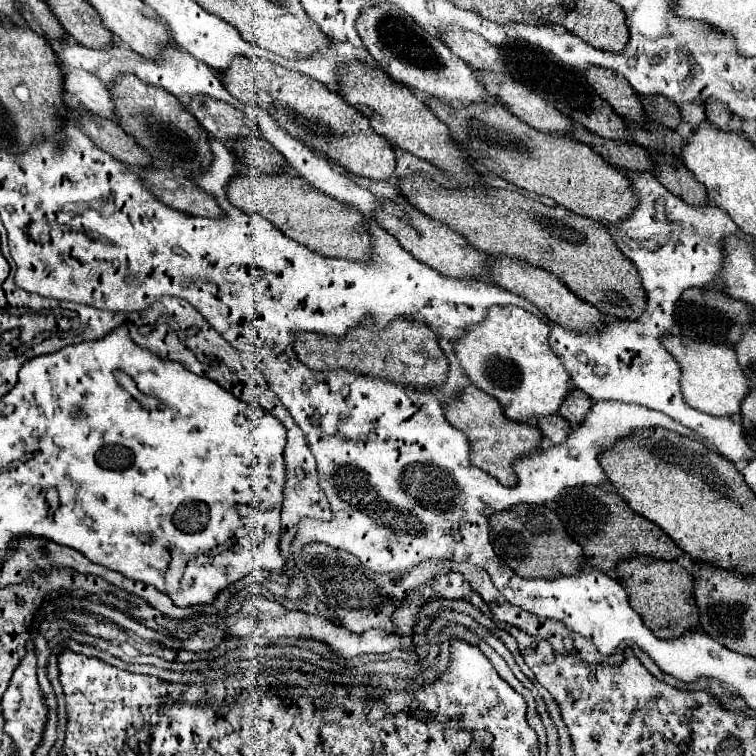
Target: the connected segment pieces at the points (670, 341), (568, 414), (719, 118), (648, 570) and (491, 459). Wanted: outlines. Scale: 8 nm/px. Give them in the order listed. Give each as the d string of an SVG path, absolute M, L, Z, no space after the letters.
M665 335L661 343L681 367L681 393L689 407L709 415L739 415L739 405L749 391L749 383L739 369L733 347L691 341L679 335Z
M573 389L567 393L565 401L561 403L559 415L563 415L571 425L579 425L583 421L585 413L589 411L589 407L591 407L591 399L583 391Z
M707 99L705 101L705 113L711 123L715 123L723 131L737 131L741 133L741 119L737 115L731 115L727 105L723 105L717 99Z
M637 555L631 559L619 561L615 567L617 581L629 595L631 607L641 615L643 623L659 639L675 639L691 629L697 623L695 601L693 601L693 577L677 561L663 561L655 557Z
M469 385L467 389L463 389L463 393L457 399L451 399L449 403L445 403L443 409L445 409L445 419L467 435L471 445L471 453L469 453L471 463L483 469L485 473L489 473L491 477L495 477L503 485L515 485L517 477L511 469L511 463L513 459L537 449L537 443L541 439L539 429L529 423L507 419L501 405L495 401L495 397L483 393L475 385Z

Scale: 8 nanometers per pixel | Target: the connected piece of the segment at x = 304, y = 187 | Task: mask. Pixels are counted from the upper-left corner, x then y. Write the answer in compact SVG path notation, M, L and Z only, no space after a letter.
M257 169L249 175L235 175L227 185L227 199L247 211L259 213L267 221L271 221L285 237L307 245L311 251L323 257L343 257L343 259L357 259L367 261L371 255L371 243L365 231L363 215L347 207L333 197L327 197L313 189L301 177L293 177L289 173L259 173Z

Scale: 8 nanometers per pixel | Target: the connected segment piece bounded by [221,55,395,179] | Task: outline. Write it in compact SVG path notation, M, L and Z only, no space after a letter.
M235 57L231 65L221 71L225 89L245 105L257 105L267 111L289 135L307 141L309 147L337 161L347 171L369 179L391 179L395 169L393 147L383 135L377 135L367 117L355 107L347 105L337 93L309 75L285 69L267 59Z

